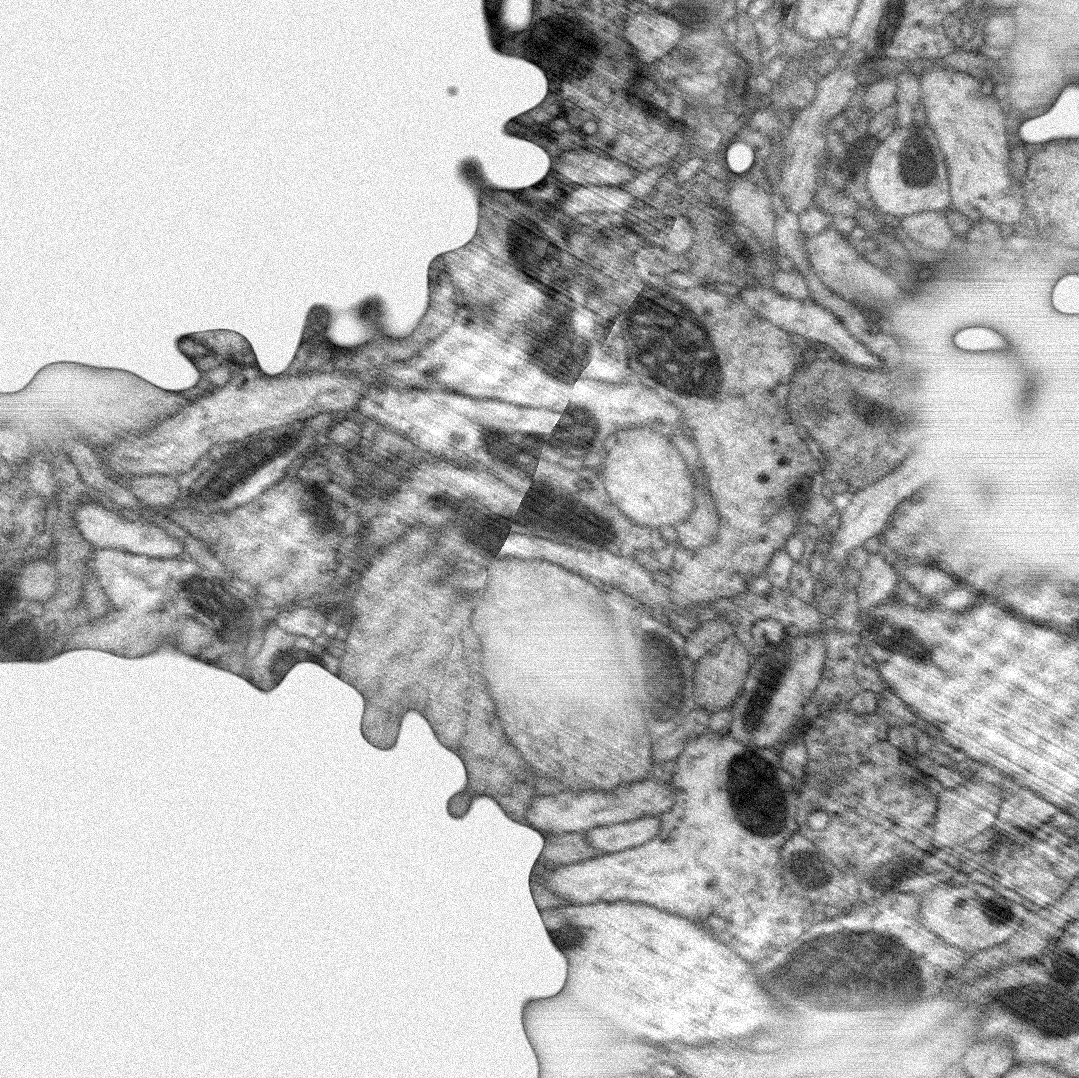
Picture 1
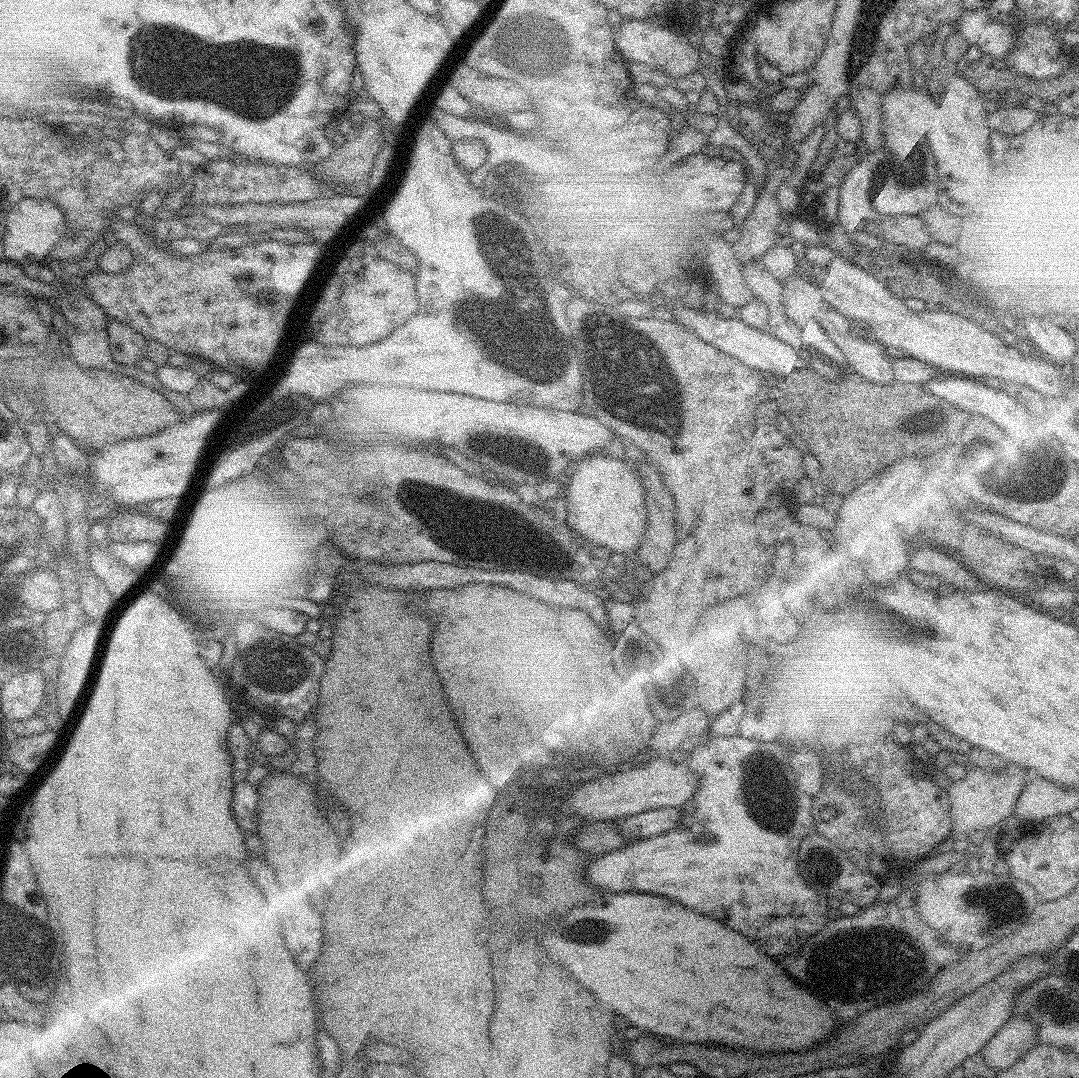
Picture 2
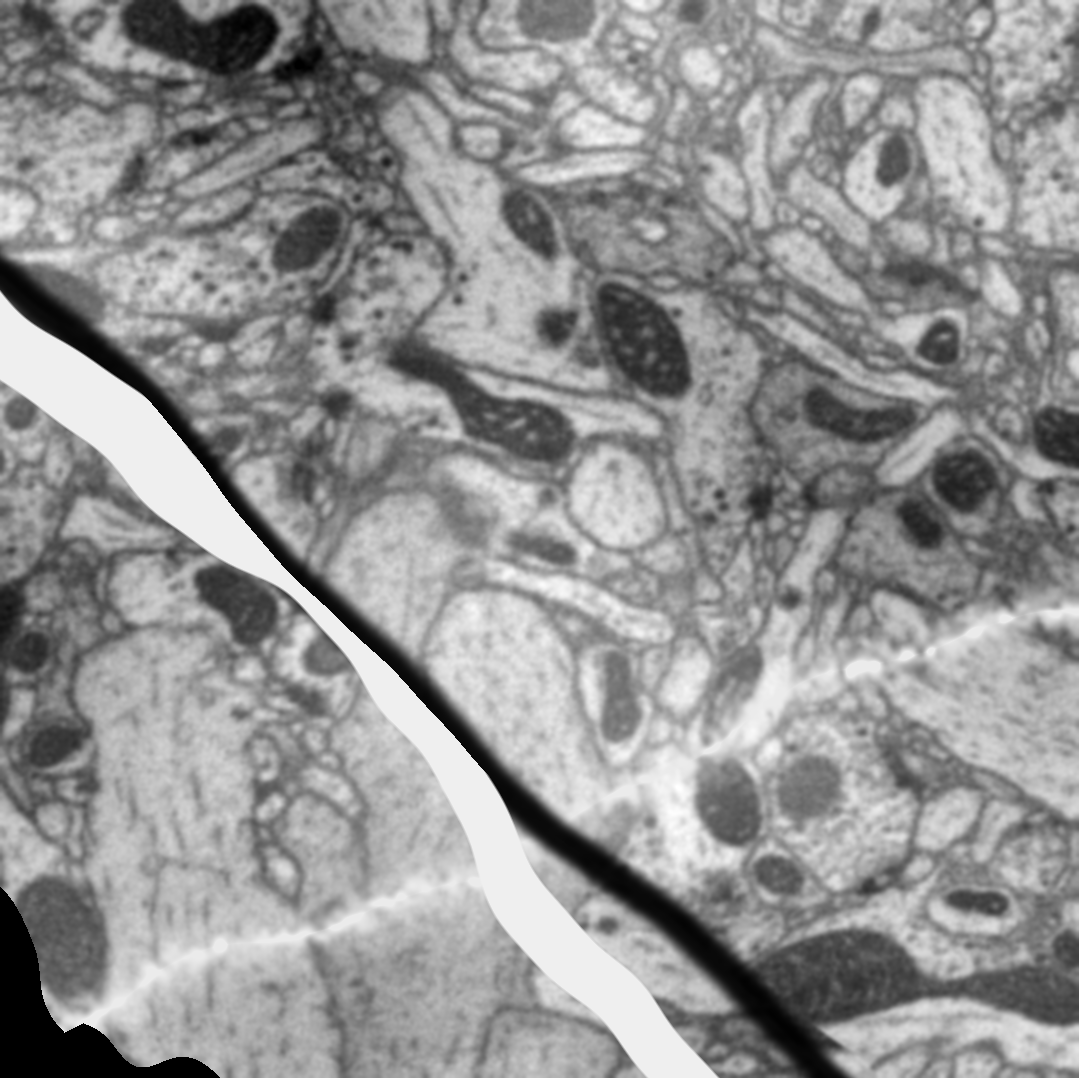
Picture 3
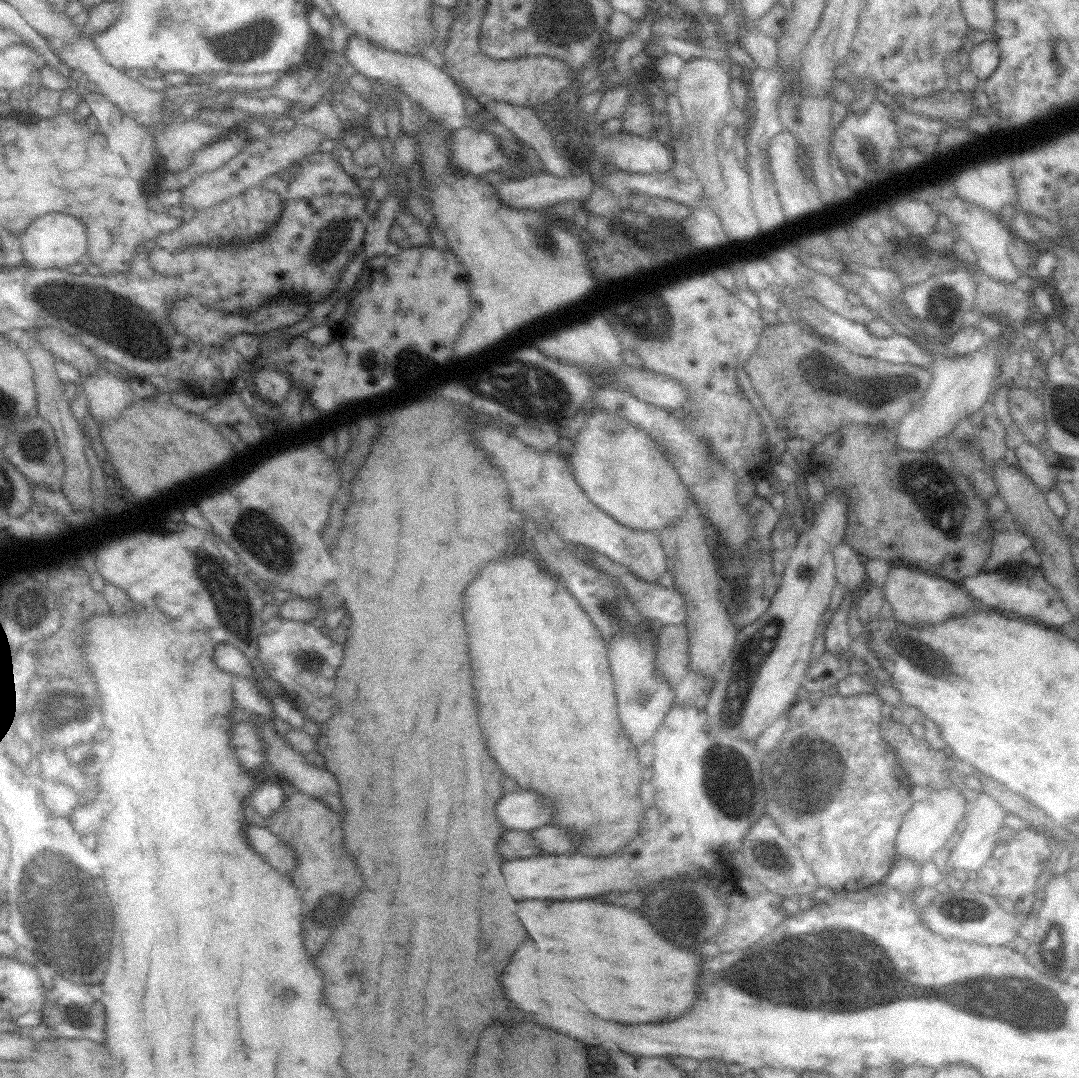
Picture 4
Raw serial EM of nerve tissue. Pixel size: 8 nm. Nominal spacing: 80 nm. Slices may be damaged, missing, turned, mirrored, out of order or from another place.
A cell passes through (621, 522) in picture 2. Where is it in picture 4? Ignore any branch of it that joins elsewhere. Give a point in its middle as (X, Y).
(618, 469)

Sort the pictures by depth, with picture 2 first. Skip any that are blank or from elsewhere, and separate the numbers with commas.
2, 1, 3, 4

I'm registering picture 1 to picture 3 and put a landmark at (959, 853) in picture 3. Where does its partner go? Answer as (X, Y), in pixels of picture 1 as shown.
(968, 858)

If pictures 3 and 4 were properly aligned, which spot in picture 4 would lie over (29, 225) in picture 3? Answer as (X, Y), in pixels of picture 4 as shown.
(82, 250)

